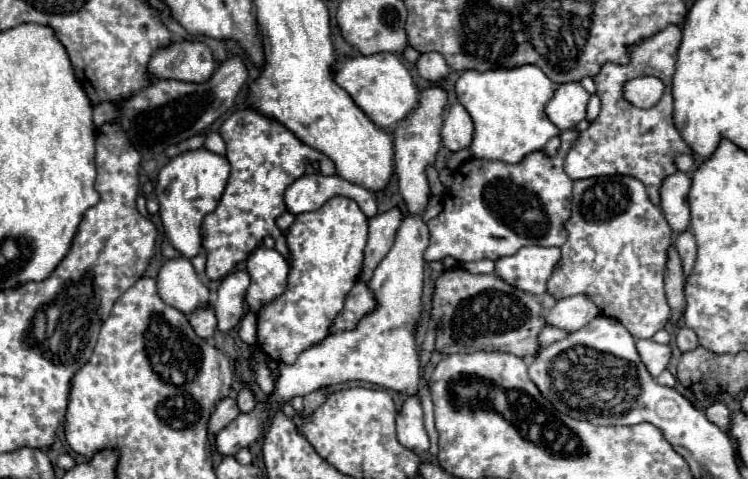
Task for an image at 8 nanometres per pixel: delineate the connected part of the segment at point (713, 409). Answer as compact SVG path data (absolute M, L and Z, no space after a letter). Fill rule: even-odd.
M714 400L708 408L706 408L706 416L710 422L714 422L716 426L720 426L724 432L728 430L730 424L730 410L726 408L726 404L722 404L720 400Z

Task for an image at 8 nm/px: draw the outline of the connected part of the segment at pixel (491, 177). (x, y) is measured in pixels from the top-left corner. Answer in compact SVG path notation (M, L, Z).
M566 130L560 134L562 144L556 156L548 156L542 150L536 154L528 154L518 164L506 164L496 160L478 160L472 158L464 162L454 172L454 184L444 196L442 212L428 222L430 228L430 246L424 252L426 262L444 260L452 256L456 262L472 262L472 260L498 260L504 256L516 254L516 250L524 246L562 246L566 242L564 222L570 216L570 200L572 200L572 178L564 172L562 164L568 154L568 148L576 140L576 130Z

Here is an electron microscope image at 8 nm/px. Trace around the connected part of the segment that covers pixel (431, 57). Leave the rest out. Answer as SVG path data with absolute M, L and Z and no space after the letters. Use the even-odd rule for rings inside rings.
M436 52L420 54L420 58L416 62L416 68L418 68L418 72L420 72L420 76L424 80L434 82L434 84L440 84L448 76L448 72L450 72L450 68L444 62L444 58L440 54L436 54Z

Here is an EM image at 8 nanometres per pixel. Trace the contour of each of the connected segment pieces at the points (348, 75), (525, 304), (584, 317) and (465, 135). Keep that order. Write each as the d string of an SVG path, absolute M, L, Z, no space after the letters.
M378 52L372 56L350 56L342 58L334 72L334 82L344 88L356 106L376 124L382 128L388 128L396 122L400 122L412 108L418 106L418 88L402 64L402 60L396 54L390 52Z
M464 268L444 270L432 294L432 322L438 328L436 352L440 354L472 354L472 352L508 352L520 358L538 354L542 348L538 334L542 330L544 312L538 300L516 290L496 274L472 274Z
M576 294L570 298L558 300L556 306L546 314L546 322L558 328L564 328L568 332L574 332L586 326L598 314L600 310L592 302L592 298L588 298L588 294Z
M462 104L450 106L444 126L442 126L442 142L450 152L458 152L472 144L474 122Z

